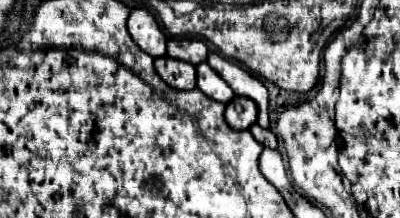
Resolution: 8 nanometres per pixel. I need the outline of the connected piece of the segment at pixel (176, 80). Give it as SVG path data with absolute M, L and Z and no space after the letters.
M162 56L162 58L154 60L154 68L156 68L158 76L176 90L196 88L196 70L188 62L180 62L180 60Z

